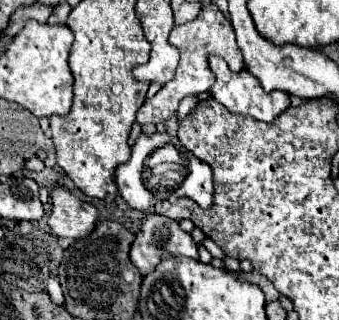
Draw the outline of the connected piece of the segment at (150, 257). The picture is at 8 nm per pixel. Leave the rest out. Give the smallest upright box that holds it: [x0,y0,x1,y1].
[130,213,198,275]

